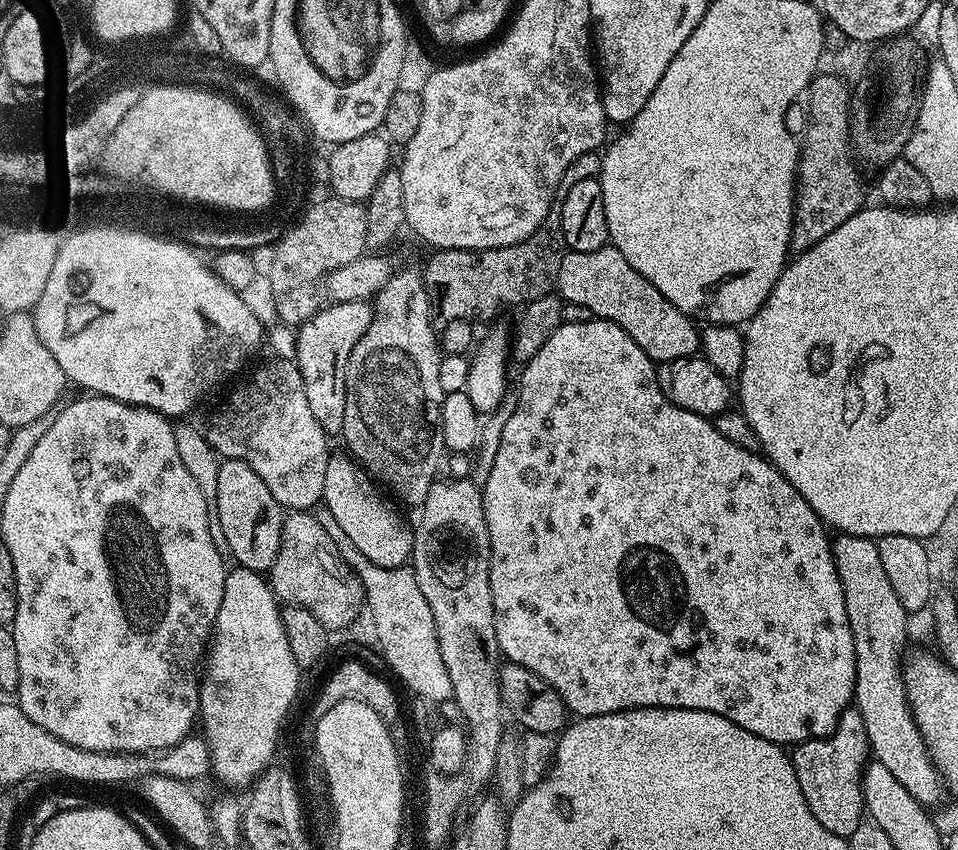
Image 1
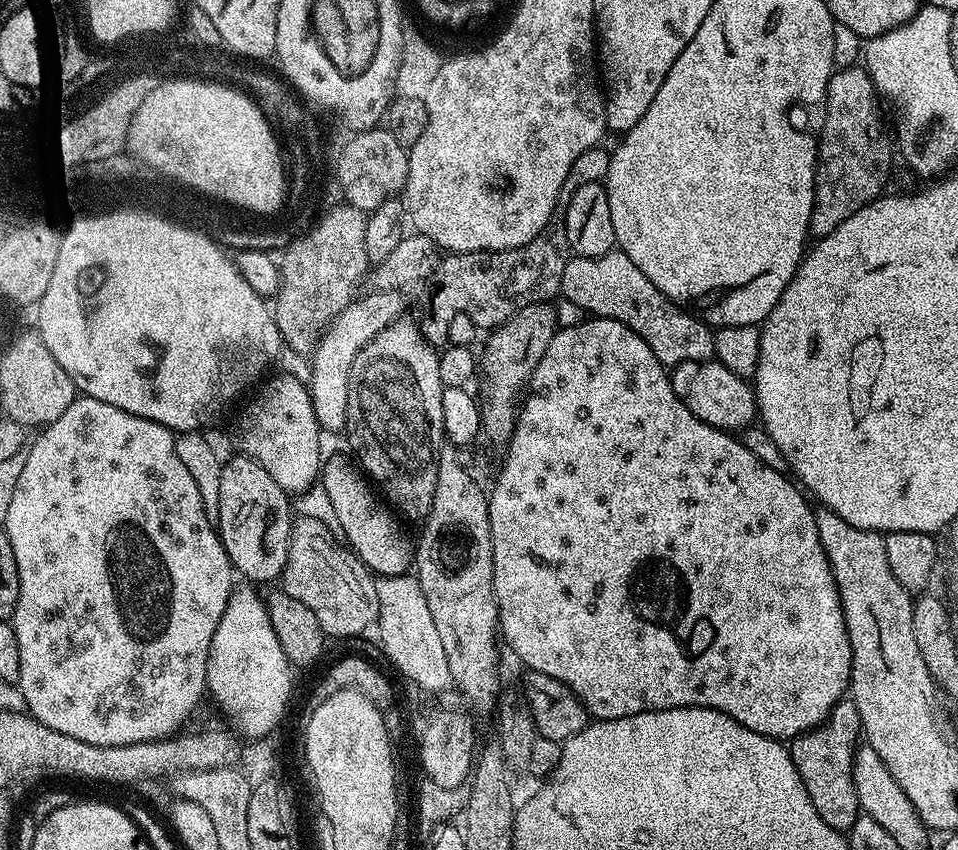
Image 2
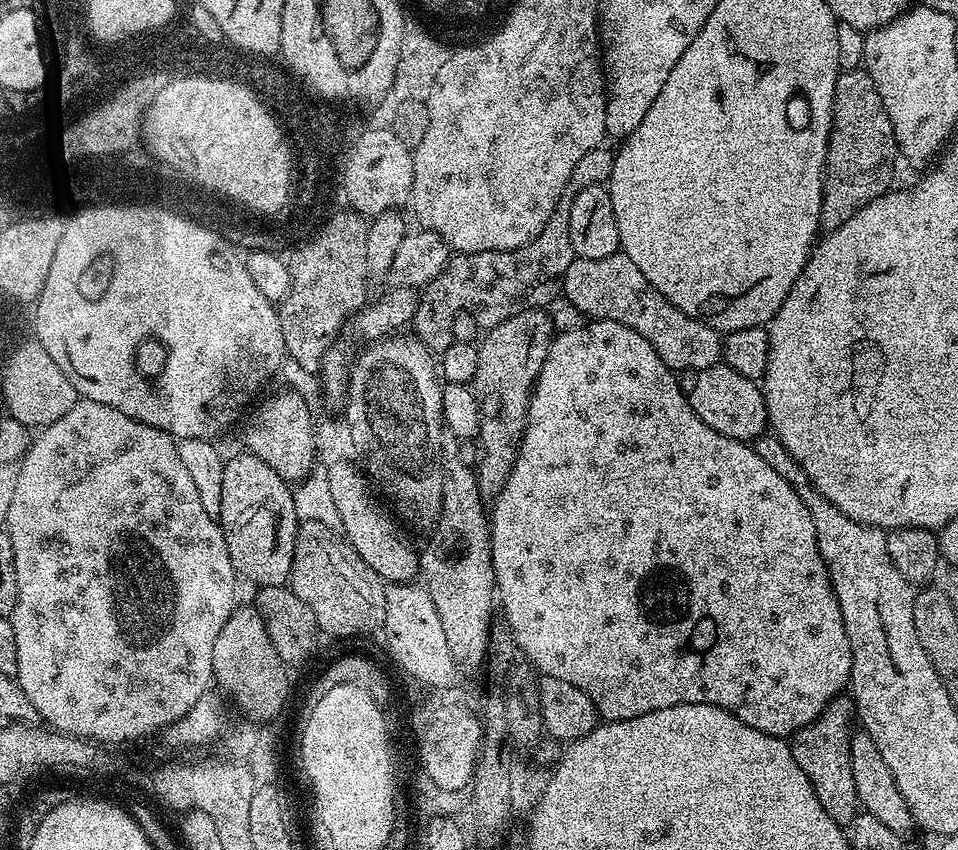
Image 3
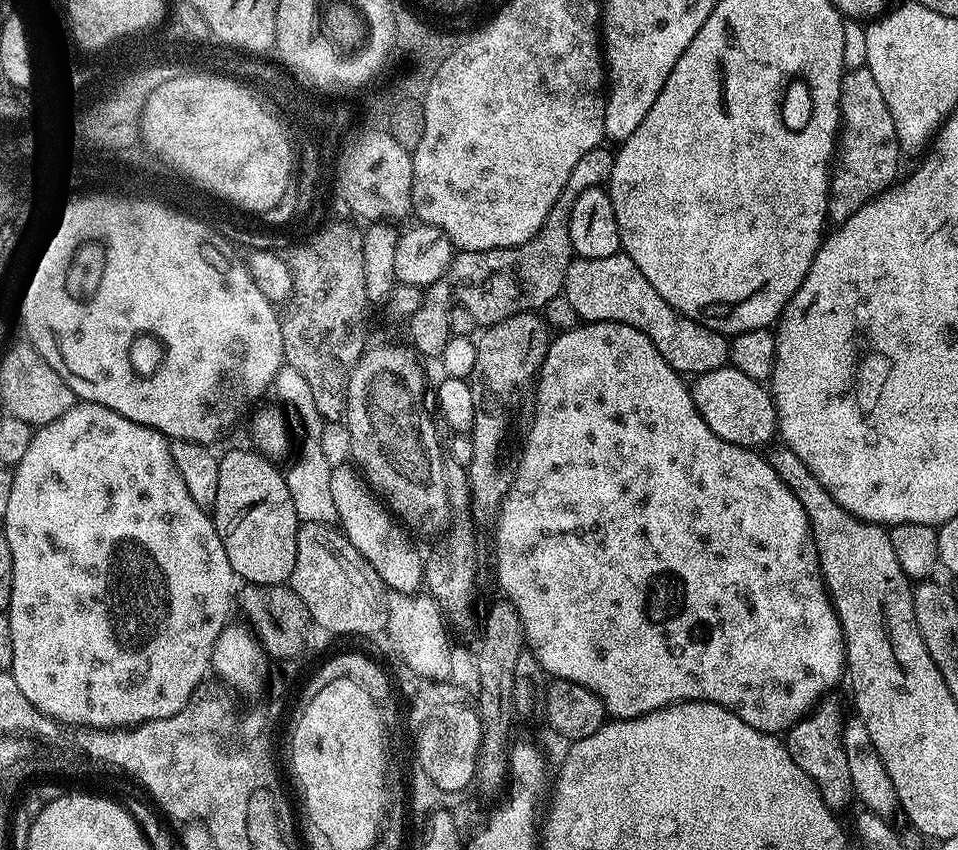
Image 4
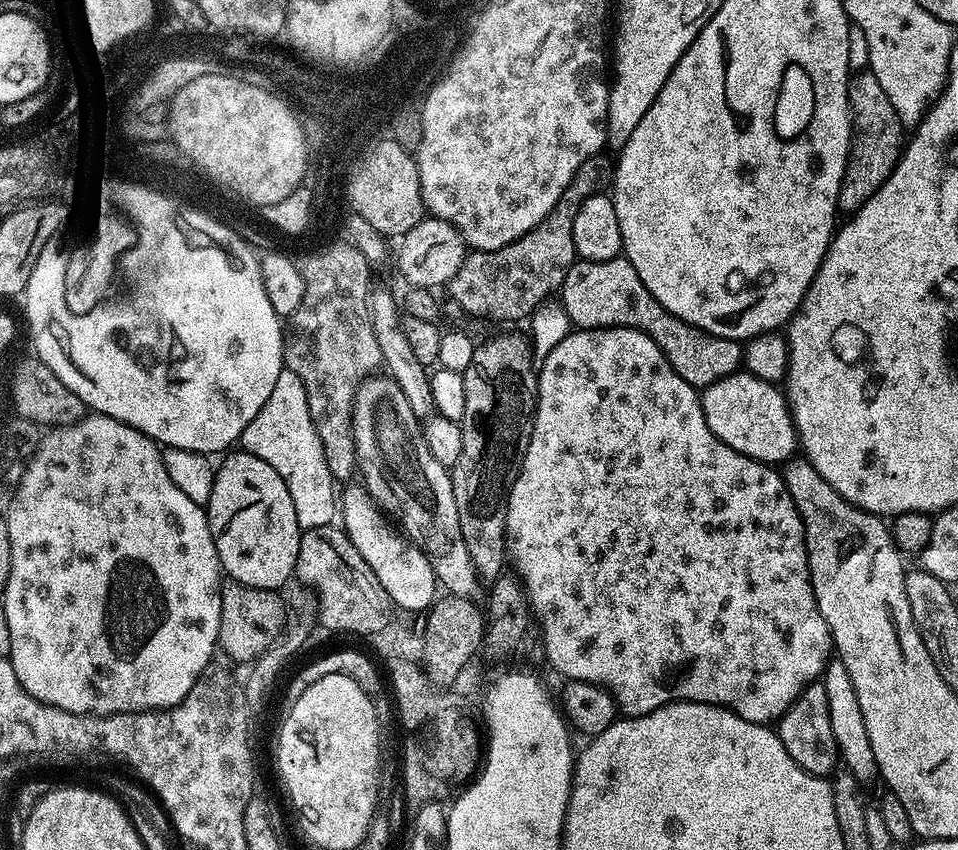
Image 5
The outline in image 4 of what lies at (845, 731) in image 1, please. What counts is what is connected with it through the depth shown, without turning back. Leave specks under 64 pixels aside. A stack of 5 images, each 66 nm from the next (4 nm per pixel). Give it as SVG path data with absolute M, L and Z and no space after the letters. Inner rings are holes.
M825 694L816 701L814 710L808 712L786 733L788 753L794 763L805 772L820 788L826 806L841 810L852 802L854 793L850 778L850 765L846 763L846 750L842 750L842 715L835 695Z

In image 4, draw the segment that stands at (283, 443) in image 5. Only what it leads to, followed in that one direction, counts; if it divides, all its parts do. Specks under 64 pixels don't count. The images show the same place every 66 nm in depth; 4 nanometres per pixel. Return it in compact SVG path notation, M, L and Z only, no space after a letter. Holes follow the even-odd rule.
M287 366L278 370L274 385L274 396L275 392L277 398L300 419L300 424L304 427L305 434L308 435L304 440L304 445L300 448L300 457L284 472L284 480L288 483L294 504L316 504L316 524L332 524L331 516L320 514L320 512L328 512L328 508L332 508L334 503L333 495L328 496L330 474L334 464L333 461L328 461L328 456L324 453L323 446L320 445L320 431L326 428L326 424L325 421L320 419L318 406L314 406L314 394L310 394L310 386L306 383L306 378L302 378L302 374L298 374L298 370Z

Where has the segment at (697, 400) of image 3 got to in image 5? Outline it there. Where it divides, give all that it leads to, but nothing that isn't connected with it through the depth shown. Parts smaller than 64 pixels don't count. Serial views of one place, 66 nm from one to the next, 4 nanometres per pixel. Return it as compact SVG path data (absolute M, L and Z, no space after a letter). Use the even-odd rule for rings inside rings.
M746 370L731 372L726 378L703 389L700 392L700 405L710 430L719 440L726 442L726 446L730 446L758 462L780 466L797 451L796 424L792 421L792 412L788 408L785 393L777 385L766 382L757 376L751 376Z

